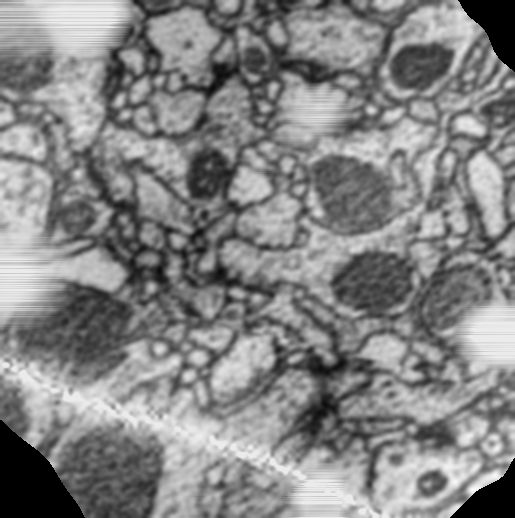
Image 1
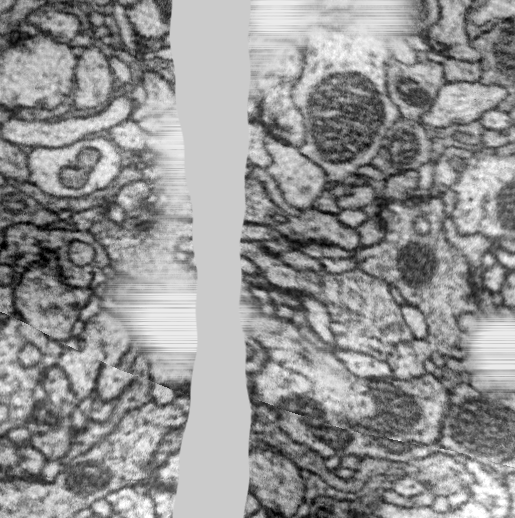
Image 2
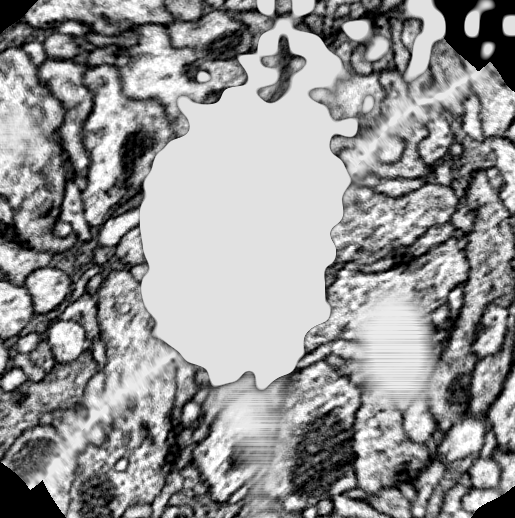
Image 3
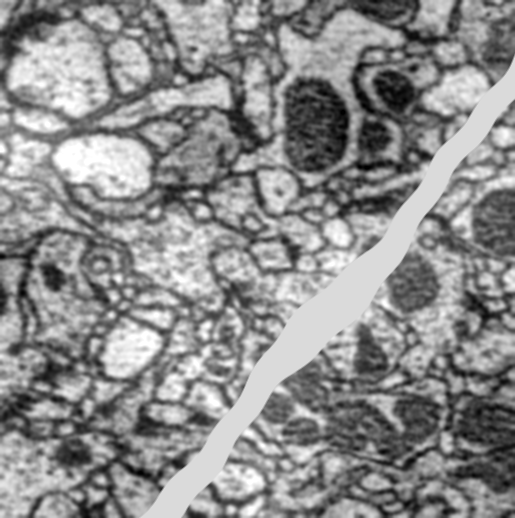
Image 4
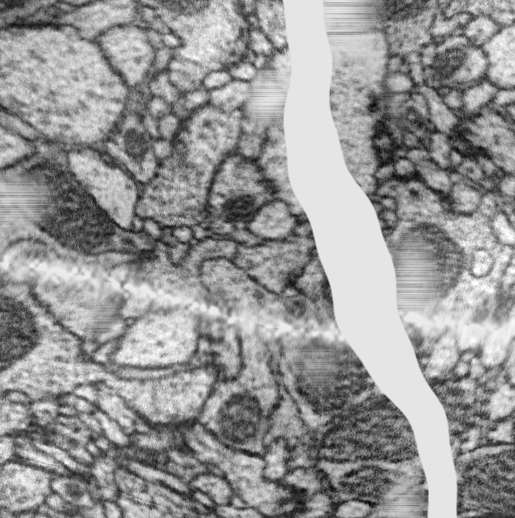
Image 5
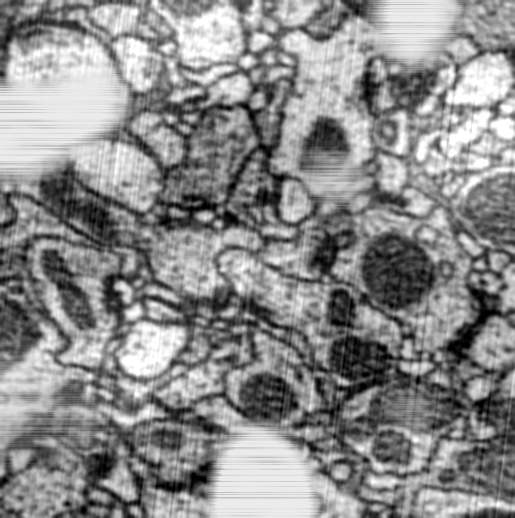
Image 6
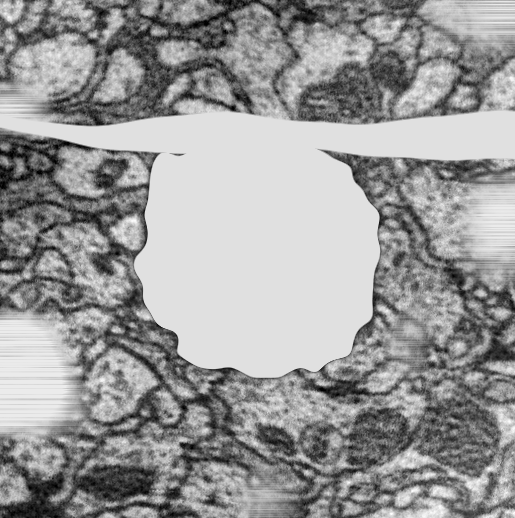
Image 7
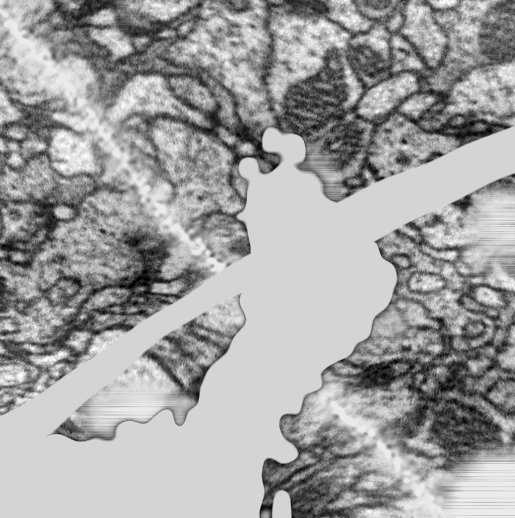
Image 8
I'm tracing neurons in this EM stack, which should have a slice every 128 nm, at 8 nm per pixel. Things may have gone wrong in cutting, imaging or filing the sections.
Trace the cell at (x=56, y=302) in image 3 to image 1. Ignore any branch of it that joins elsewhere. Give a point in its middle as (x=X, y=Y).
(x=28, y=140)

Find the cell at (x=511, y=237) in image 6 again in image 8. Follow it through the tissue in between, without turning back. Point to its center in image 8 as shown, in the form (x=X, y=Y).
(x=402, y=154)

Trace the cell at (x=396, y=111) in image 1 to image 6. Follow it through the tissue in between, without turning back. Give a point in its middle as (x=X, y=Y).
(x=469, y=244)

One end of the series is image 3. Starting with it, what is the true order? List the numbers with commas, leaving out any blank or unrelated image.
3, 8, 7, 2, 4, 6, 5, 1

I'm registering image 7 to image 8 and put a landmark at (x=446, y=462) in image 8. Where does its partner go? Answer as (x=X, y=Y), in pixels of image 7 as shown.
(x=435, y=464)

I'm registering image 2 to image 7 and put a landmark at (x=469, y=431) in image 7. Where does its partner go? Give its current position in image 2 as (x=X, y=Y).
(x=482, y=426)

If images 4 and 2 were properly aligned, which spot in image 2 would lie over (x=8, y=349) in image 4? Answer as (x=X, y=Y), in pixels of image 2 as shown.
(x=26, y=363)

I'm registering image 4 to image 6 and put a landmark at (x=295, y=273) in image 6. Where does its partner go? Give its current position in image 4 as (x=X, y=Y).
(x=281, y=264)

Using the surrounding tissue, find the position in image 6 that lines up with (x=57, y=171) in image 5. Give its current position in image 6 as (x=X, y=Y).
(x=60, y=165)

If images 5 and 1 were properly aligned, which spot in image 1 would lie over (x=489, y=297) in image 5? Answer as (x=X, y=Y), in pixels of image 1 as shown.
(x=431, y=174)

